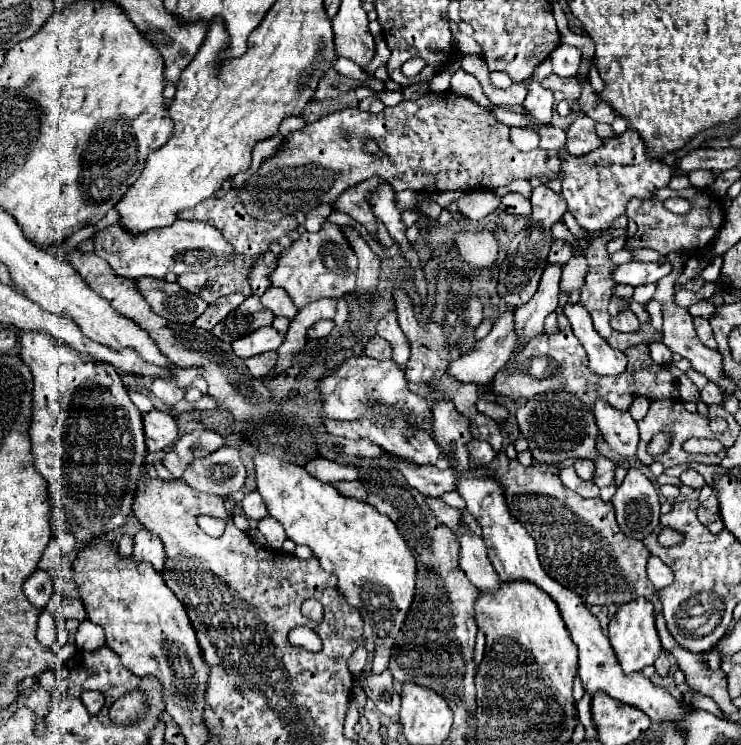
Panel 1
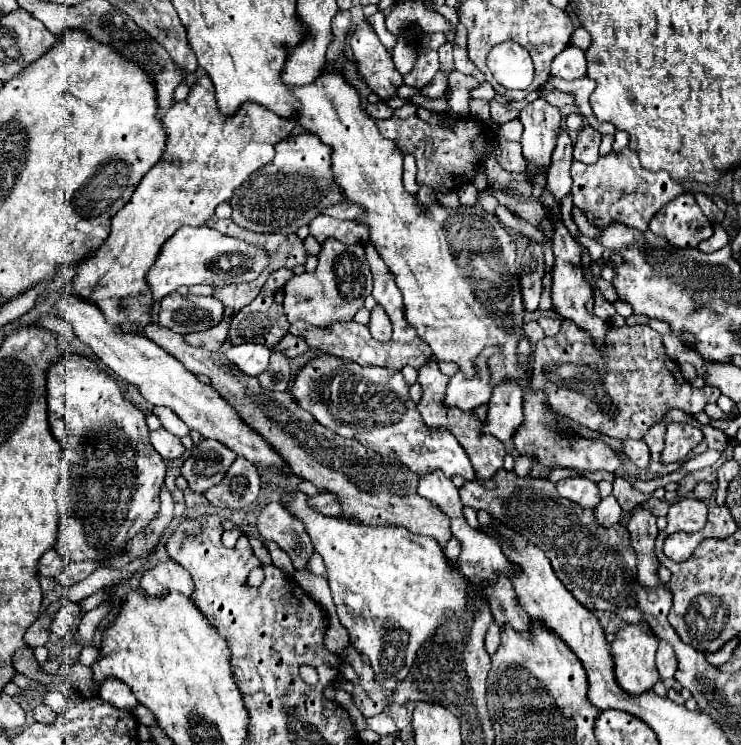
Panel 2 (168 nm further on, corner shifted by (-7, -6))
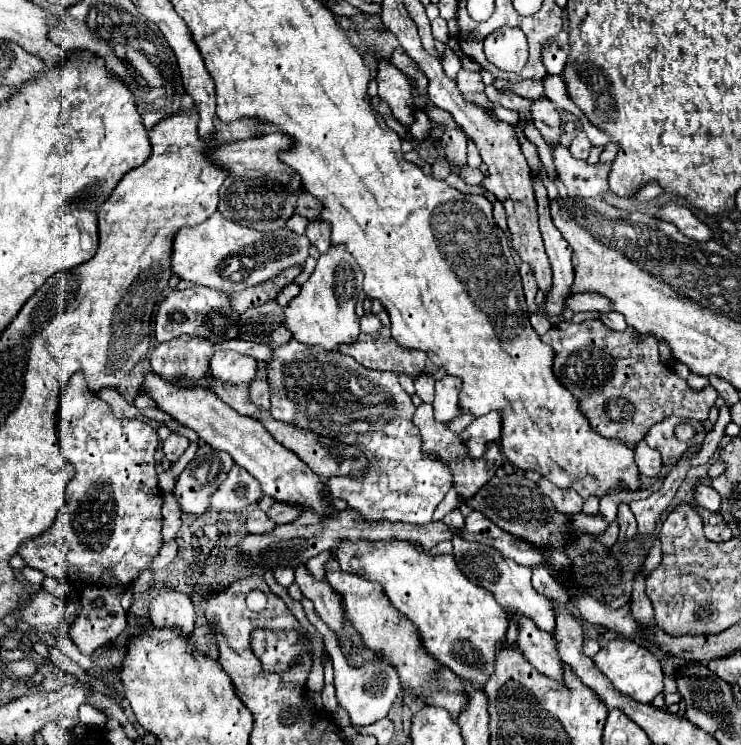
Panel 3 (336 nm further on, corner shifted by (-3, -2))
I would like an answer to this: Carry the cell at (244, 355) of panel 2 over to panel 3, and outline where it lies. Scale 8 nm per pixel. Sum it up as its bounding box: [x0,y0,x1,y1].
[209,352,257,384]

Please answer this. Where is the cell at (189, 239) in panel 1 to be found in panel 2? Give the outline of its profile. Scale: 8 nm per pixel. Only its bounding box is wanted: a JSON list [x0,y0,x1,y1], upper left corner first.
[147,226,269,300]

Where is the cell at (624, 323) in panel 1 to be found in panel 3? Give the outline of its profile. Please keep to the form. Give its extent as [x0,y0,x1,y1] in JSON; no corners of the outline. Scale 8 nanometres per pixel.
[541,320,717,446]

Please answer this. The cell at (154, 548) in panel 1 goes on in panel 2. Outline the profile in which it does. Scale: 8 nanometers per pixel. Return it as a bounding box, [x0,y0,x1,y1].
[141,558,193,596]

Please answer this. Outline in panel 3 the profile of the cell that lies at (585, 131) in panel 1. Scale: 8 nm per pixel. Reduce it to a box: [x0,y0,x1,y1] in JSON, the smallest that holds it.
[569,132,591,160]

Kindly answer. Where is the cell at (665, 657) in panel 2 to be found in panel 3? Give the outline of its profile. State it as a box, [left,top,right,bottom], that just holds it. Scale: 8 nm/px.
[631,574,655,624]

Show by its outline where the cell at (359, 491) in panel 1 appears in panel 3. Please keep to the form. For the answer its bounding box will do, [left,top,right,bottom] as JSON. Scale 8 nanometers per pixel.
[267,504,301,524]

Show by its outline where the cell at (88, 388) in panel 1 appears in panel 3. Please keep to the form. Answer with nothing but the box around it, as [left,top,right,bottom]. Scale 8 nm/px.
[19,372,163,656]

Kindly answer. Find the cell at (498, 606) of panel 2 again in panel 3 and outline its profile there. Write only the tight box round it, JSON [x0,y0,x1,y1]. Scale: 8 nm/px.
[511,616,563,682]

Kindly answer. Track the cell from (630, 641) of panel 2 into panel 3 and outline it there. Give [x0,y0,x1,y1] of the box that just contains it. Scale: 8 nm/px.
[593,638,663,704]

